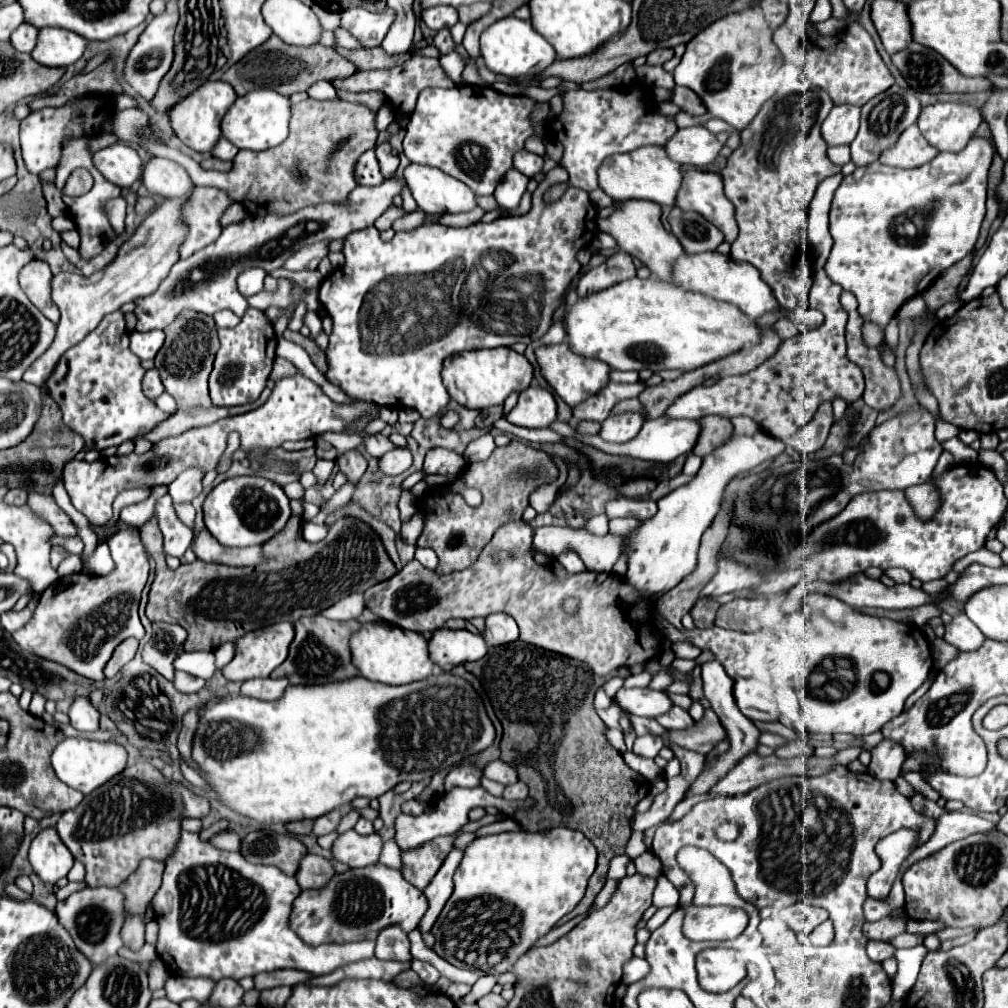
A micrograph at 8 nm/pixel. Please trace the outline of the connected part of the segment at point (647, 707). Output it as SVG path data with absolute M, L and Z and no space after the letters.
M620 689L616 695L616 703L620 709L630 711L632 715L642 717L658 717L668 713L674 703L666 691L652 691L652 689Z

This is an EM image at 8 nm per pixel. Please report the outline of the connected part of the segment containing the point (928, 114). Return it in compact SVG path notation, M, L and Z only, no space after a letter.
M934 103L922 109L918 129L938 151L962 151L982 121L980 109L968 103Z

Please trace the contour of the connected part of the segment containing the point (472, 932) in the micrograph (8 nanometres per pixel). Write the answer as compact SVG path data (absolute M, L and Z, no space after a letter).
M558 827L550 833L518 831L474 839L464 849L464 859L454 873L454 893L432 927L436 937L434 951L454 967L478 969L480 975L510 971L540 937L550 933L558 921L580 903L594 867L596 847L580 831L568 827Z

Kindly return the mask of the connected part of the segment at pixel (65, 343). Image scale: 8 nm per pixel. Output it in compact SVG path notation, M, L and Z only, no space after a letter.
M188 197L182 199L166 199L162 205L150 213L140 229L120 247L118 257L104 267L102 271L96 271L90 277L78 275L78 273L58 273L52 281L52 301L60 309L60 321L56 325L56 337L48 351L38 357L30 369L24 373L24 381L42 387L50 373L54 371L58 359L82 341L86 333L98 327L98 323L104 319L104 315L118 311L124 303L134 301L134 297L146 297L158 289L158 285L168 277L172 265L178 261L178 241L182 241L182 203Z

